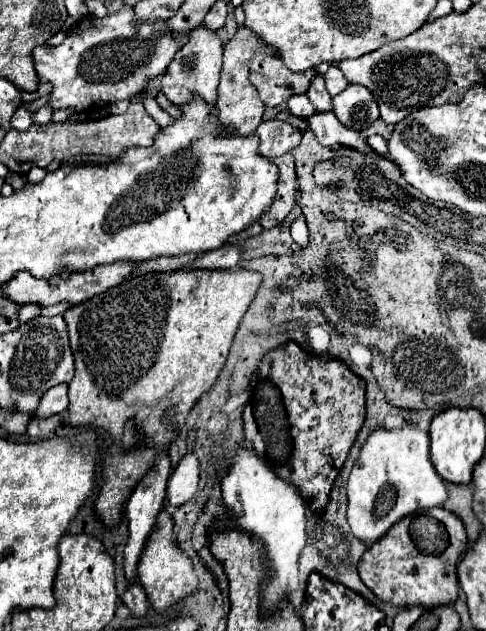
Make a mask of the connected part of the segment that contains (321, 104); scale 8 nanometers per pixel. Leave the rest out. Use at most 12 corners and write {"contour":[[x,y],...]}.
{"contour":[[322,76],[314,78],[306,96],[316,112],[332,112],[332,96]]}

